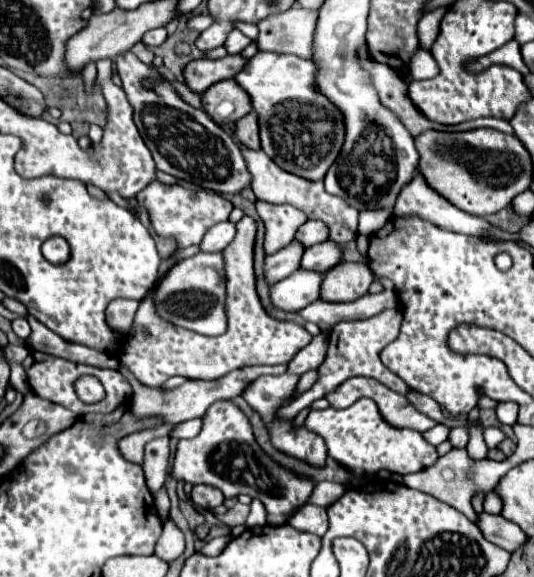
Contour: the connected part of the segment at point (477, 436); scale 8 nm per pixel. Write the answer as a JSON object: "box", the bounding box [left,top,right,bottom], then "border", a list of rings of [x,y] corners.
{"box":[466,424,488,460],"border":[[[480,424],[470,428],[470,436],[472,436],[472,438],[470,438],[468,446],[466,446],[468,456],[474,458],[474,460],[484,460],[486,454],[488,454],[488,446],[486,446],[486,442],[484,442],[484,438],[482,438],[482,428],[480,428]]]}

